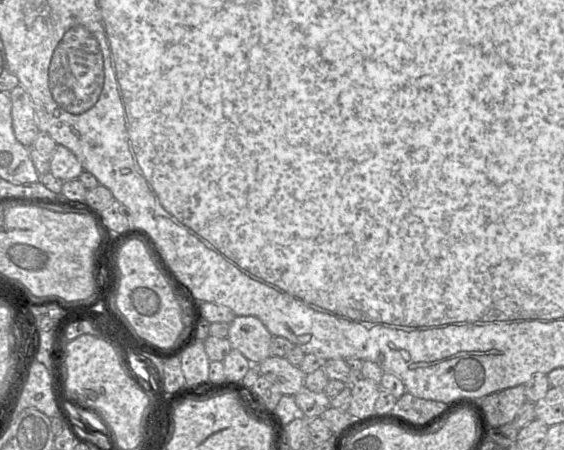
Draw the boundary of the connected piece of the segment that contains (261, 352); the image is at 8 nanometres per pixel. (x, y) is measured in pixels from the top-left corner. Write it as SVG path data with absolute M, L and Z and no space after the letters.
M236 316L229 325L228 340L252 365L259 365L271 356L273 336L254 316Z

